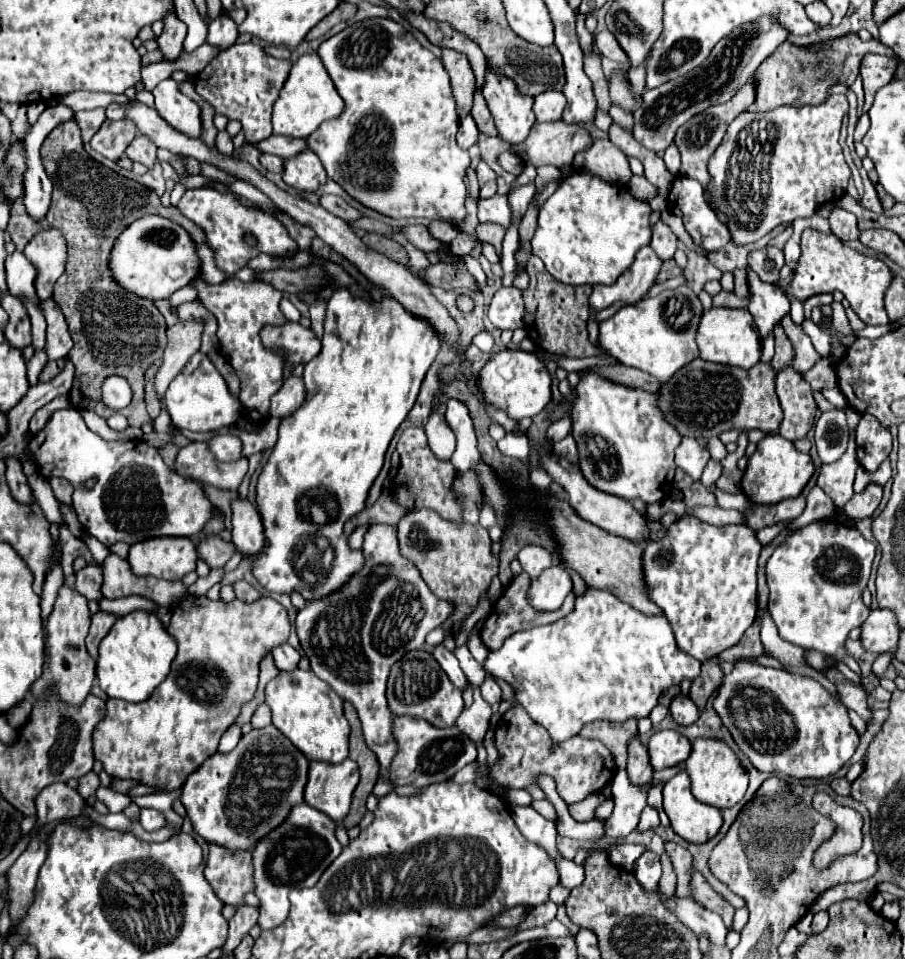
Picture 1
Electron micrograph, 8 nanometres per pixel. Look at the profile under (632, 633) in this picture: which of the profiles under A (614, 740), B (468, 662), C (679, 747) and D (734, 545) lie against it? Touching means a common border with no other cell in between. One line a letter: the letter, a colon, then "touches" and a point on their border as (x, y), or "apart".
A: touches (608, 720)
B: touches (485, 670)
C: apart
D: touches (676, 641)

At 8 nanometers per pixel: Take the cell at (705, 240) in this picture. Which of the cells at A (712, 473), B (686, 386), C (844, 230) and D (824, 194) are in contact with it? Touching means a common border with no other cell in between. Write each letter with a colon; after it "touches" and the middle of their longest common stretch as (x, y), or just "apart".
A: apart
B: apart
C: apart
D: touches (729, 232)

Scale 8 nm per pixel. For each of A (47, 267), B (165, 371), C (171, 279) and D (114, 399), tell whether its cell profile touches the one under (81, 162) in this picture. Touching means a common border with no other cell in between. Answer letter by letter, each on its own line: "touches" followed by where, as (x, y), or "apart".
A: touches (66, 252)
B: touches (166, 344)
C: touches (121, 232)
D: touches (128, 384)

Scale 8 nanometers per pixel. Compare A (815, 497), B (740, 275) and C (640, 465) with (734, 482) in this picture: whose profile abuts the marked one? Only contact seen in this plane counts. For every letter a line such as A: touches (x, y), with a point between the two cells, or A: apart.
A: apart
B: apart
C: apart

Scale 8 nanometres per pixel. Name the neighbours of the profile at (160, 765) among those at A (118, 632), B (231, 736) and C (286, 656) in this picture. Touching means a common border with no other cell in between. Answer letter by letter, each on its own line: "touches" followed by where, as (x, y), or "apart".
A: touches (162, 681)
B: touches (222, 735)
C: touches (278, 645)

